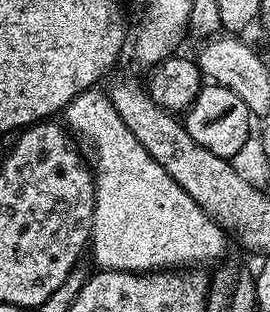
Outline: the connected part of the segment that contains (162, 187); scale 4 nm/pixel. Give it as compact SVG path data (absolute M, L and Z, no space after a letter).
M95 87L78 94L64 107L62 120L68 131L75 134L86 149L96 181L90 256L92 252L97 269L105 272L184 270L189 266L208 266L204 264L223 254L225 229L211 220L202 206L198 206L198 202L194 202L194 198L190 198L190 194L186 194L186 190L182 190L182 186L178 186L178 182L174 182L174 178L170 178L170 174L166 174L166 170L158 166L154 158L150 158L142 142L130 134L126 122L122 122L118 110L114 110L107 91Z

